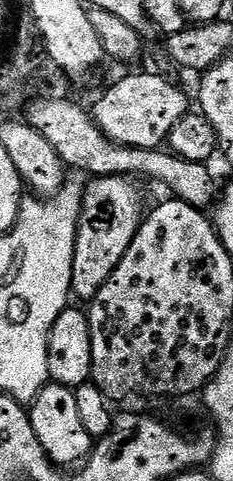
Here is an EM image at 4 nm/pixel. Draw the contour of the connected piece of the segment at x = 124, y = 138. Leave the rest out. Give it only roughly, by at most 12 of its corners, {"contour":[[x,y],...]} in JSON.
{"contour":[[130,74],[92,106],[132,148],[159,149],[192,98],[158,74]]}

